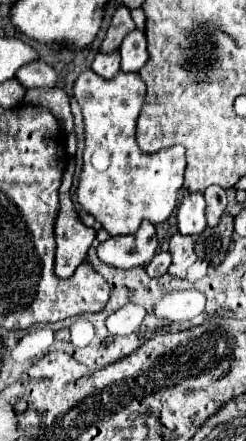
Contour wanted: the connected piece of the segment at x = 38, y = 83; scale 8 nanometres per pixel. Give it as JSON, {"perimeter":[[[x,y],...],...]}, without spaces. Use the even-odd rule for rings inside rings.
{"perimeter":[[[28,63],[26,67],[20,67],[16,73],[18,83],[30,85],[30,87],[54,87],[56,85],[56,73],[46,63]]]}

